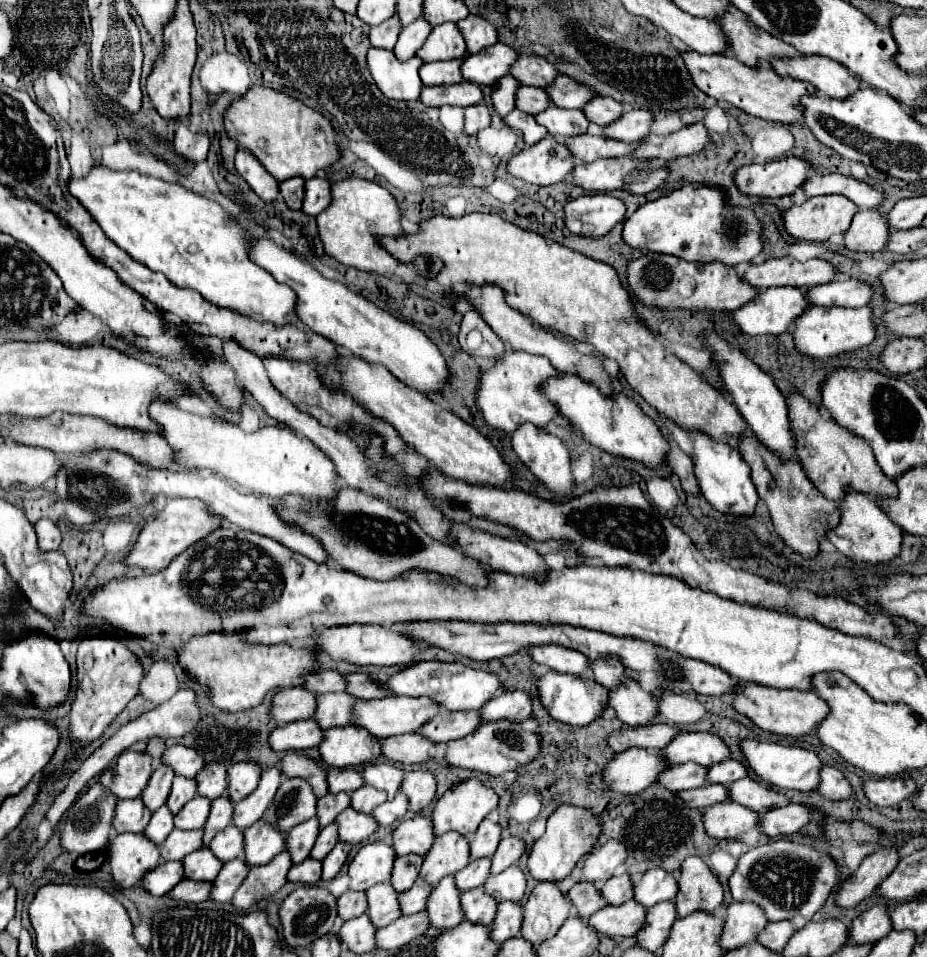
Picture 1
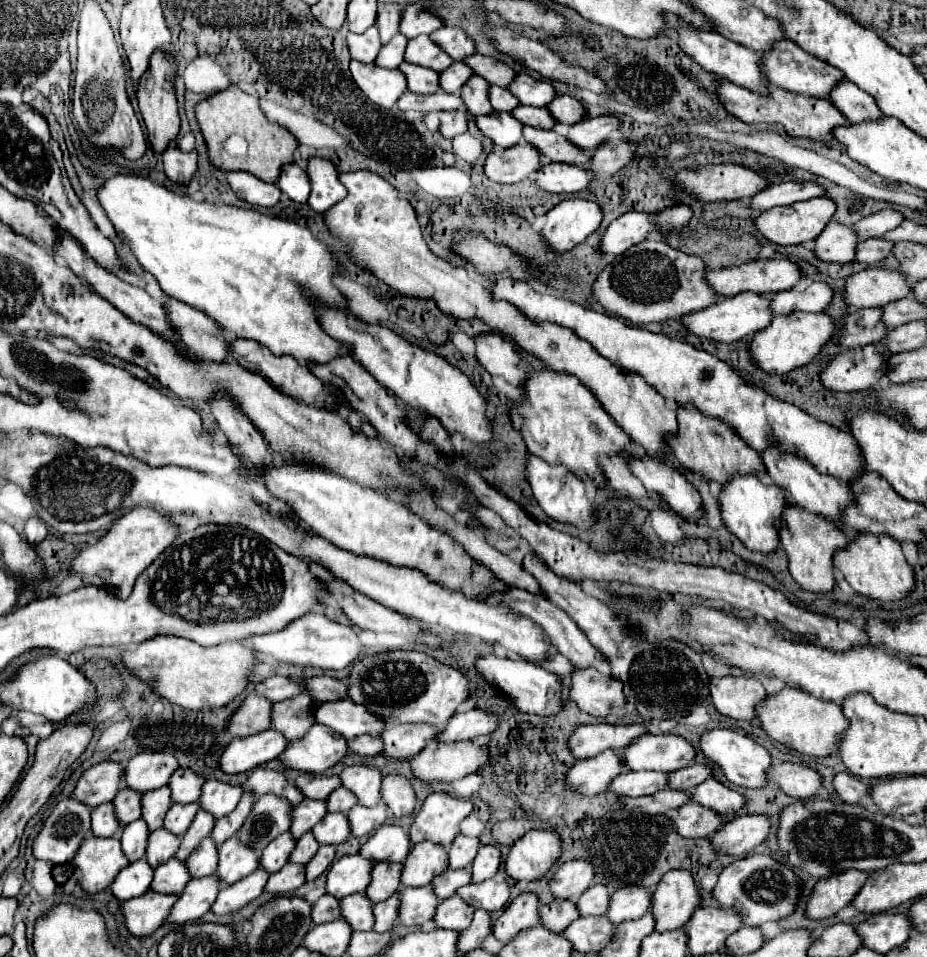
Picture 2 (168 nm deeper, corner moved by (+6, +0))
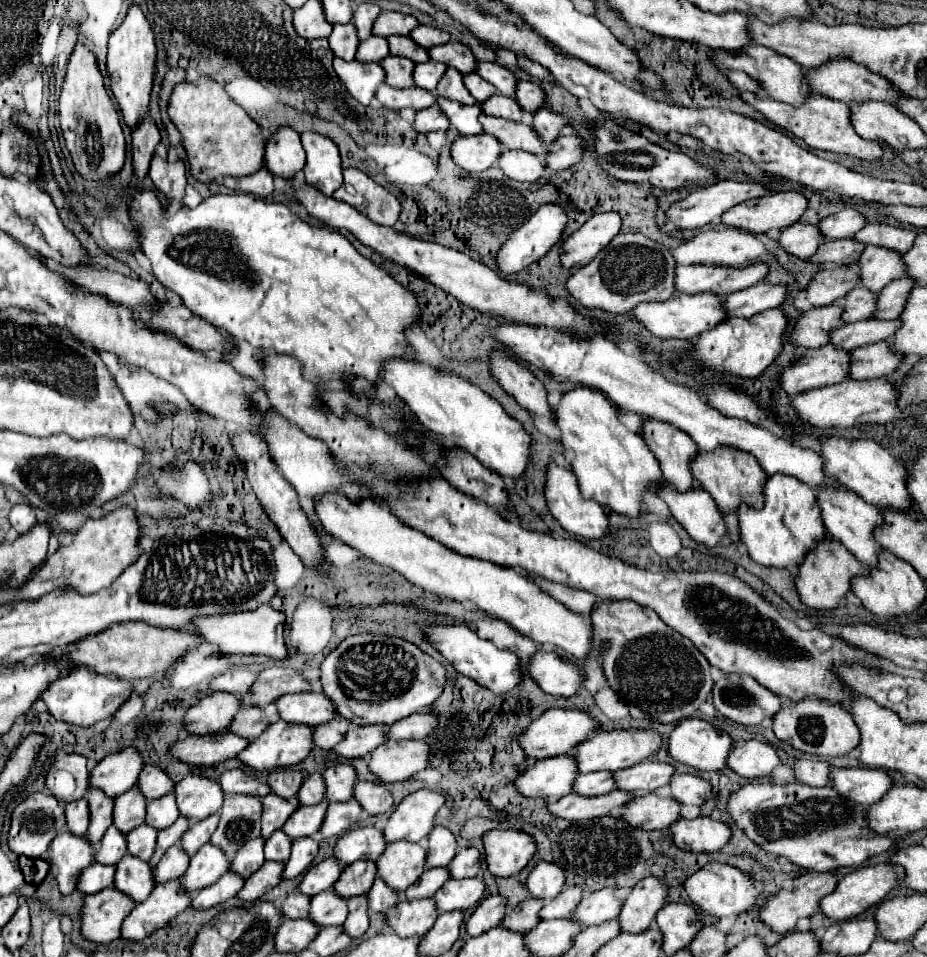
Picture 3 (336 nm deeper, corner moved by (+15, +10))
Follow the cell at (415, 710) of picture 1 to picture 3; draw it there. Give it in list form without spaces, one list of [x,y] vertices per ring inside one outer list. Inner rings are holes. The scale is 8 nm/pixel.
[[[294,693],[282,695],[276,701],[278,713],[288,723],[304,723],[304,725],[320,725],[324,721],[332,721],[336,717],[336,709],[332,709],[332,701],[324,697],[324,693]]]

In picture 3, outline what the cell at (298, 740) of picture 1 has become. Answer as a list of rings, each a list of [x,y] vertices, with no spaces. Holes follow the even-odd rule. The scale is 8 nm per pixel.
[[[214,733],[214,735],[188,735],[186,739],[172,745],[172,755],[190,765],[218,765],[228,759],[236,759],[240,749],[246,749],[250,739],[236,733]]]

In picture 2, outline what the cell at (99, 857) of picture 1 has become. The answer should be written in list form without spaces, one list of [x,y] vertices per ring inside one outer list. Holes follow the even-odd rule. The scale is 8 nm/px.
[[[67,863],[67,865],[55,865],[55,867],[51,869],[51,873],[53,873],[55,883],[63,885],[63,883],[73,875],[73,865],[71,865],[71,863]]]

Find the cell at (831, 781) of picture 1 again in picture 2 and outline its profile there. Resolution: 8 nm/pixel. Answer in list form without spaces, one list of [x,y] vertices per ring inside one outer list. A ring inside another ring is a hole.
[[[773,761],[773,765],[767,771],[767,781],[795,799],[807,799],[811,795],[815,797],[817,789],[821,787],[821,775],[817,771],[805,765],[781,761]]]

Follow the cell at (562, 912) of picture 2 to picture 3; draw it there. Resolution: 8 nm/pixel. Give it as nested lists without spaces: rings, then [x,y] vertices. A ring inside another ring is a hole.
[[[526,899],[516,907],[508,909],[502,925],[512,931],[528,933],[528,929],[534,929],[540,923],[540,909],[542,909],[542,901]]]

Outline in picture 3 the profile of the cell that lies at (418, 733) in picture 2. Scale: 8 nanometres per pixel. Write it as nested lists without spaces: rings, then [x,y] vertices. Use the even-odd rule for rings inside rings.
[[[364,725],[364,727],[352,727],[346,733],[346,739],[334,747],[334,751],[342,757],[354,759],[364,757],[376,749],[376,745],[384,743],[388,739],[388,725]]]

